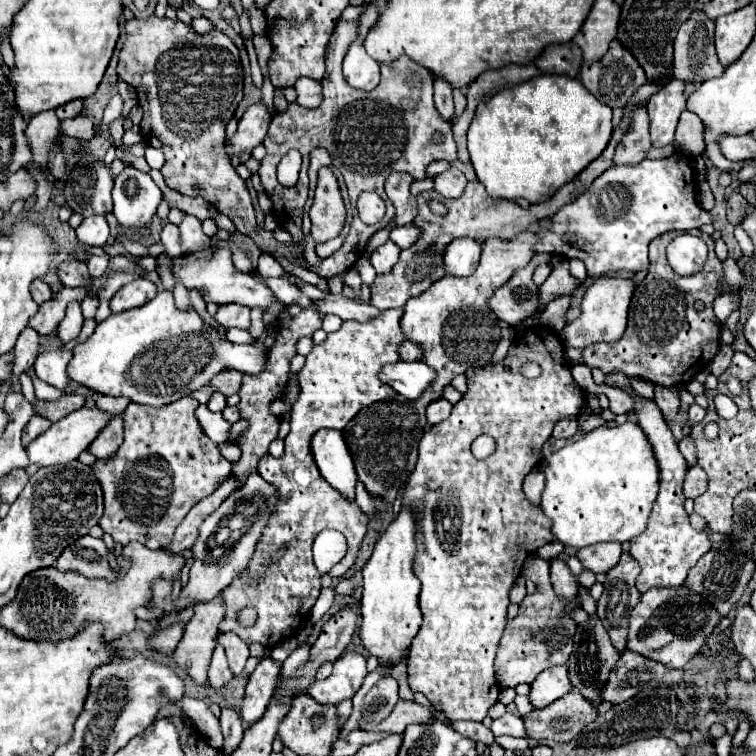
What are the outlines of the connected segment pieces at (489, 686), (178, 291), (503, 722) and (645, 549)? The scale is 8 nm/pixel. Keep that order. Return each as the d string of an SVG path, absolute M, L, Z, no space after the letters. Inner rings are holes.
M532 326L518 334L502 362L488 364L468 374L468 392L452 408L450 418L426 430L418 444L418 464L402 496L402 506L414 508L416 516L416 558L412 570L422 584L420 610L424 616L422 628L408 652L408 684L412 692L422 692L428 700L438 702L442 714L452 722L482 722L488 708L496 704L500 686L494 678L492 664L506 628L508 590L518 578L524 560L554 540L552 522L544 516L540 506L524 496L522 482L542 460L542 446L552 436L554 424L564 418L576 418L584 404L586 392L572 378L560 336L548 328ZM530 360L542 366L542 374L534 380L520 374L520 366ZM480 434L488 434L496 440L494 454L484 460L476 460L470 452L470 444Z
M176 284L176 288L174 288L174 304L176 304L178 308L182 308L182 310L192 308L192 302L190 302L190 298L188 298L188 292L186 292L184 286L180 286L180 284Z
M508 712L492 722L492 732L494 732L494 736L508 734L508 736L522 736L522 738L526 738L524 720L520 716L508 714Z
M634 398L634 412L638 416L638 424L644 428L654 454L660 464L660 492L654 502L654 510L648 518L646 530L630 540L630 554L640 562L640 576L636 578L636 588L640 594L644 594L650 588L672 588L682 586L686 582L686 576L690 568L696 566L696 562L710 550L710 538L706 530L694 530L688 514L684 510L684 494L682 494L682 482L688 470L688 464L684 456L678 450L678 442L674 440L660 408L650 400L636 400Z

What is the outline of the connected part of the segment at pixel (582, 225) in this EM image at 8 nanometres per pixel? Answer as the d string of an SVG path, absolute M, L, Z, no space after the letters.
M672 154L664 160L644 160L636 166L612 166L604 174L600 174L592 186L576 198L576 202L570 202L568 206L560 208L554 216L550 216L552 226L544 228L538 222L528 226L528 230L538 238L534 244L534 252L548 252L558 254L568 260L576 258L582 260L586 266L588 276L606 276L606 274L618 274L618 272L640 272L648 268L648 244L672 230L688 232L692 228L700 228L704 224L712 224L714 216L706 212L698 198L696 198L696 182L692 182L692 168L686 156Z

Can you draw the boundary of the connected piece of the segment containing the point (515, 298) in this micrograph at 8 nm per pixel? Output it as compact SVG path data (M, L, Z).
M530 262L528 266L516 270L506 284L494 290L488 306L498 320L516 326L538 310L538 286L532 282L532 272L534 264Z

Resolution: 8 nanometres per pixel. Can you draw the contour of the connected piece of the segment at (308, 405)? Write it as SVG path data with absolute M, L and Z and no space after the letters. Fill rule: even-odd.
M394 308L382 310L370 322L346 320L340 330L328 334L326 340L316 344L306 356L306 364L300 370L300 396L292 406L292 428L284 438L284 454L280 458L264 456L258 466L260 476L276 486L278 502L247 568L222 592L226 616L218 626L220 634L236 632L246 644L260 642L270 648L292 638L310 618L310 610L322 588L322 576L312 560L312 542L316 534L324 528L340 530L348 540L348 550L360 550L368 518L360 512L356 502L340 498L322 478L312 456L310 440L320 428L342 430L362 408L396 396L390 386L380 382L378 372L384 364L400 360L398 348L404 342L400 330L402 314L402 308ZM242 606L254 606L258 610L256 626L236 626L236 612Z

